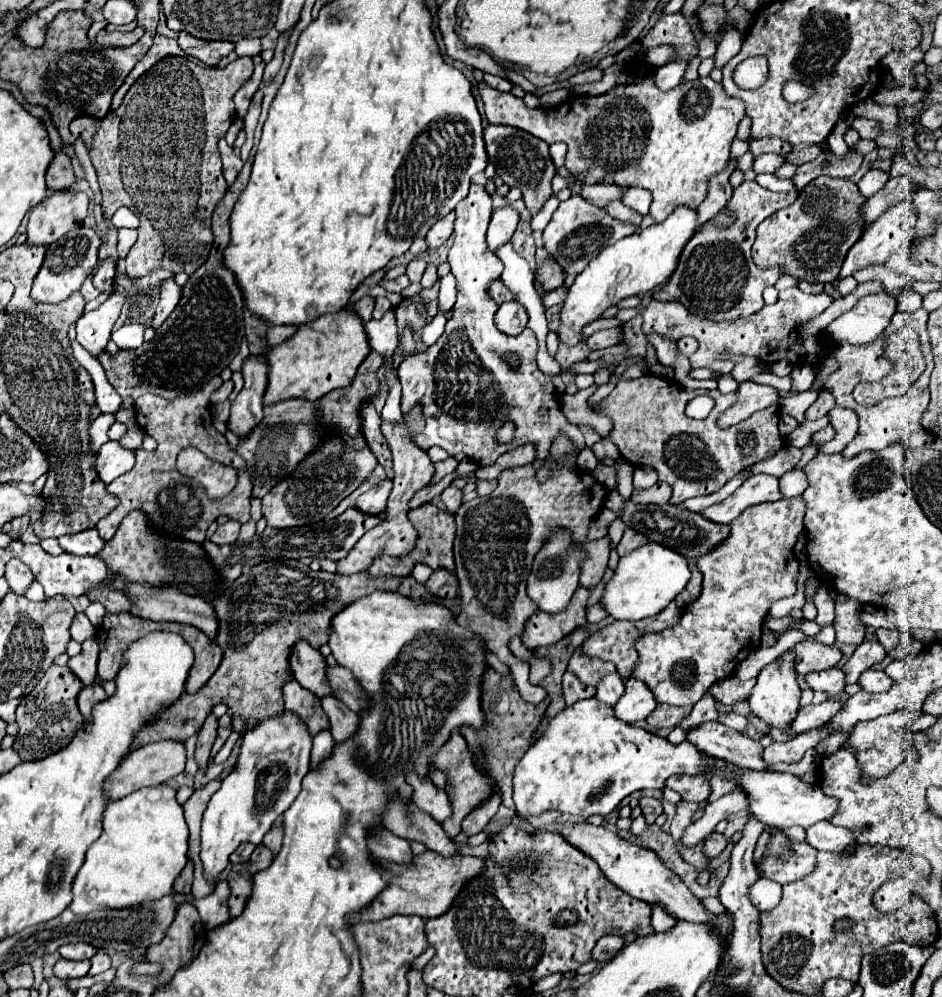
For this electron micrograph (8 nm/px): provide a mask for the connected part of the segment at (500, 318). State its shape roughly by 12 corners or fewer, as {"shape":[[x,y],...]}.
{"shape":[[517,301],[497,309],[495,323],[505,335],[527,327],[527,311]]}

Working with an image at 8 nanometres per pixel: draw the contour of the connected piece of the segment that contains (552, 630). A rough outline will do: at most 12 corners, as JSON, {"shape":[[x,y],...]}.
{"shape":[[577,587],[559,615],[543,611],[527,619],[523,647],[555,645],[585,627],[589,589]]}

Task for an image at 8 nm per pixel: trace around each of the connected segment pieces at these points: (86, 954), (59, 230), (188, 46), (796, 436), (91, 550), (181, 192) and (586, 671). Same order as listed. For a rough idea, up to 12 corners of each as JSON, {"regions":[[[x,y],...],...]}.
{"regions":[[[79,943],[59,949],[63,959],[91,959],[97,953],[93,945]],[[55,191],[31,209],[27,241],[55,243],[83,223],[89,197]],[[179,33],[181,51],[205,65],[217,65],[235,45]],[[827,415],[807,420],[786,436],[789,445],[802,448],[813,433],[828,424]],[[95,529],[59,537],[71,555],[97,555],[103,539]],[[167,57],[101,123],[103,203],[141,217],[129,277],[207,261],[219,141],[249,57]],[[577,647],[567,665],[585,685],[615,671],[615,665],[587,657]]]}

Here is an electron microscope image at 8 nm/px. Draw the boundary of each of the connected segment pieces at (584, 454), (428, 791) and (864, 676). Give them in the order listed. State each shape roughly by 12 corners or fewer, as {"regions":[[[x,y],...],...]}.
{"regions":[[[589,447],[579,453],[577,467],[593,471],[599,465]],[[415,771],[407,775],[411,801],[437,823],[451,815],[443,789]],[[867,669],[859,677],[861,691],[883,693],[893,685],[885,671]]]}

